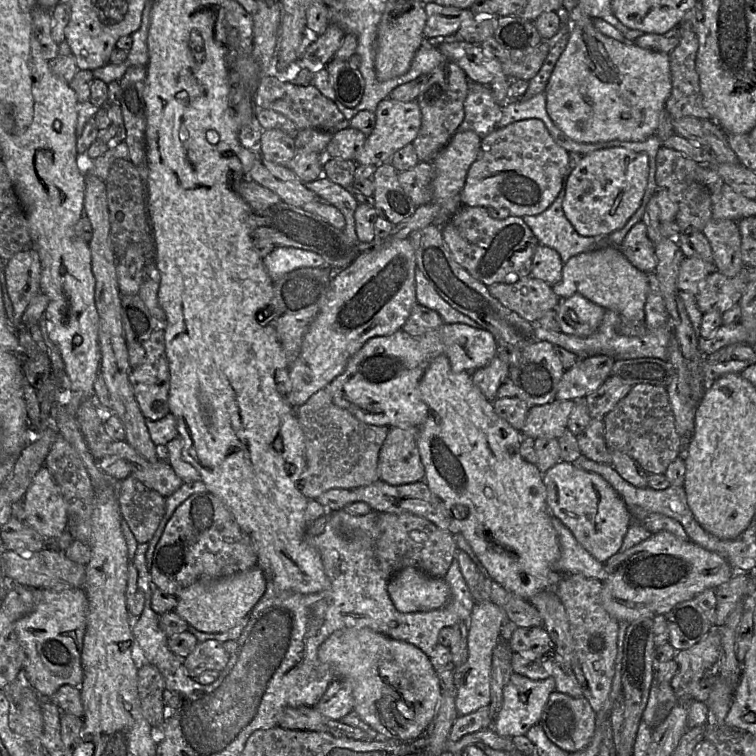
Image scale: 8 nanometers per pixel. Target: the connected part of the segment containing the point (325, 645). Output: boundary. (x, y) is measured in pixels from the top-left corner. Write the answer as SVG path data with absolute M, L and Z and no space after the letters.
M368 628L341 629L321 644L318 658L329 666L334 679L345 678L352 682L353 710L379 736L416 739L431 725L442 691L430 658L418 647Z

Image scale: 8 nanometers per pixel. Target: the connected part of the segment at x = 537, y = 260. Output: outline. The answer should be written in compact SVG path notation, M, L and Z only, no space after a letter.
M539 243L532 257L531 276L553 286L562 279L563 265L556 250Z

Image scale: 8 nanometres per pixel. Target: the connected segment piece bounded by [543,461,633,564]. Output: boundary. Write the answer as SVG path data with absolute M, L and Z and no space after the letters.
M562 461L543 474L543 482L552 516L557 517L596 560L604 564L620 550L633 518L622 497L601 475L581 469L574 462Z

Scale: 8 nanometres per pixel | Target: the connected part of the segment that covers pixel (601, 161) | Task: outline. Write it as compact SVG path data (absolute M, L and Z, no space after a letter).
M622 147L596 150L582 156L566 179L563 212L577 233L607 237L620 230L639 208L647 186L649 158L646 153Z

